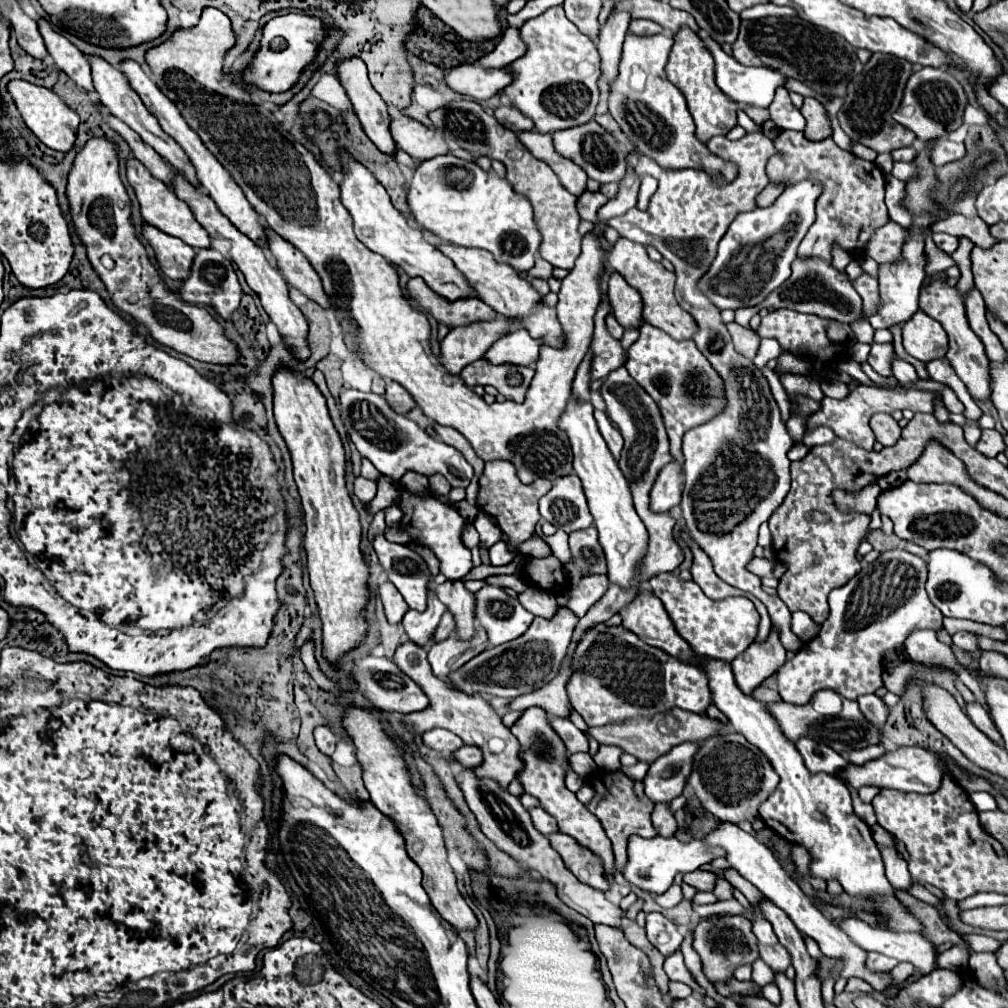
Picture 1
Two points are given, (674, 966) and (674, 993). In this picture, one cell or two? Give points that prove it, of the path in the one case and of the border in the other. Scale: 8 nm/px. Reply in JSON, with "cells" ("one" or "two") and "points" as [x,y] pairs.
{"cells":"two","points":[[670,981],[685,983],[686,985],[688,985],[688,987],[690,987],[690,989],[692,989],[692,993],[694,995]]}

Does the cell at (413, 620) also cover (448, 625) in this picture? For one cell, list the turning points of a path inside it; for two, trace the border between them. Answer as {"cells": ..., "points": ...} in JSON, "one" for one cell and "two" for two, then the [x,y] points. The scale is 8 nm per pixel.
{"cells":"two","points":[[433,642],[433,632],[436,632],[436,629],[440,624],[442,615],[444,615],[444,613],[448,611]]}

